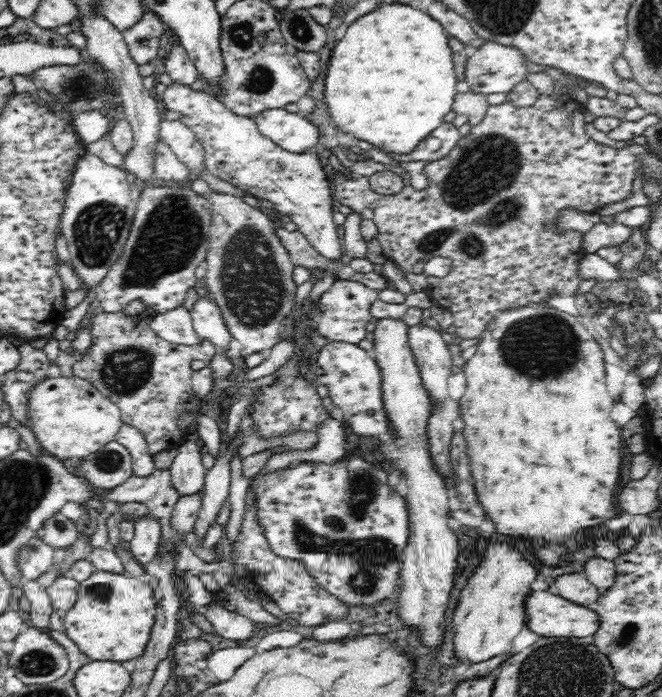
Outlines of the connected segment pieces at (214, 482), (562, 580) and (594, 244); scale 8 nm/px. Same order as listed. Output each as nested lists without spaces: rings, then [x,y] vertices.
[[[227,445],[227,452],[222,452],[220,454],[220,458],[216,460],[214,466],[211,469],[207,470],[207,474],[205,477],[205,486],[204,486],[204,500],[202,502],[202,510],[200,510],[200,514],[198,514],[198,520],[196,520],[195,524],[195,531],[197,535],[201,539],[202,544],[202,537],[206,532],[206,529],[215,522],[216,520],[216,513],[220,510],[222,506],[222,502],[228,499],[228,488],[230,486],[230,469],[229,469],[229,462],[231,459],[231,453],[229,451],[229,446]]]
[[[582,570],[560,574],[553,582],[560,596],[587,607],[591,606],[601,593],[601,590],[586,578]]]
[[[599,223],[586,232],[583,239],[583,249],[586,253],[596,253],[605,246],[620,245],[624,240],[630,238],[632,228],[622,224]]]

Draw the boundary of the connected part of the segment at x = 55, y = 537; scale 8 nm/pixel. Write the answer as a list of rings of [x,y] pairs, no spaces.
[[[58,511],[44,520],[37,536],[51,547],[66,548],[78,538],[78,527],[76,522]]]

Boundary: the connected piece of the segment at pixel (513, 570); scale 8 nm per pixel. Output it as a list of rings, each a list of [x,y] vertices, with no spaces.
[[[490,541],[487,544],[482,560],[462,589],[454,611],[454,651],[458,659],[467,657],[472,661],[482,662],[510,650],[512,640],[520,634],[526,621],[526,600],[533,592],[530,584],[536,580],[536,576],[538,576],[536,566],[533,566],[515,545],[503,541]]]

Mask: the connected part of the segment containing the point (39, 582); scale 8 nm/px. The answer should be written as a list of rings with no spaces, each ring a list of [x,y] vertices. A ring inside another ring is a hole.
[[[52,565],[46,572],[43,572],[35,579],[28,579],[22,584],[24,596],[27,596],[31,607],[26,615],[26,621],[34,627],[44,630],[52,614],[52,599],[47,591],[47,586],[60,575],[60,567]]]

